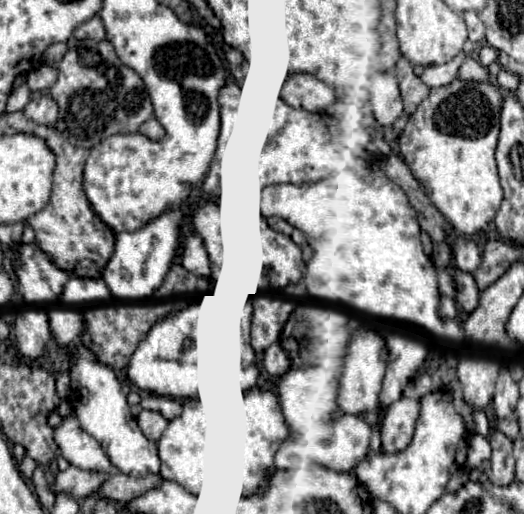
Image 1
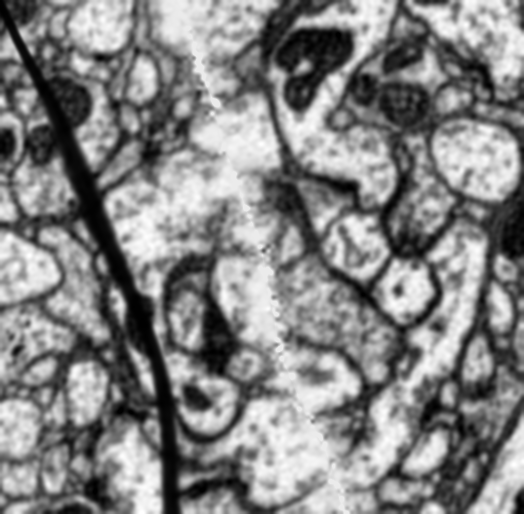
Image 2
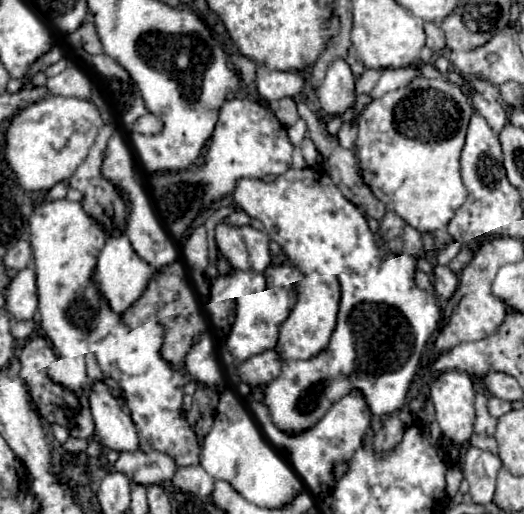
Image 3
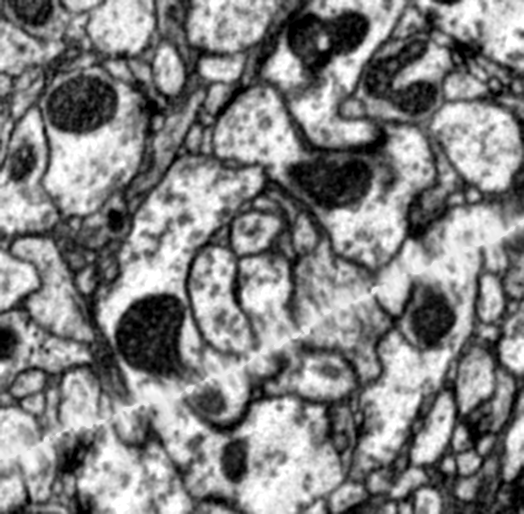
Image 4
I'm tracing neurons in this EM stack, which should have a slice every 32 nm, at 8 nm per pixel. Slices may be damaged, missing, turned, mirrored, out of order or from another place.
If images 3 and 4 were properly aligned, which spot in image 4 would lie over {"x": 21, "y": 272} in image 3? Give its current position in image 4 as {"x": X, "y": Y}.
{"x": 493, "y": 276}

